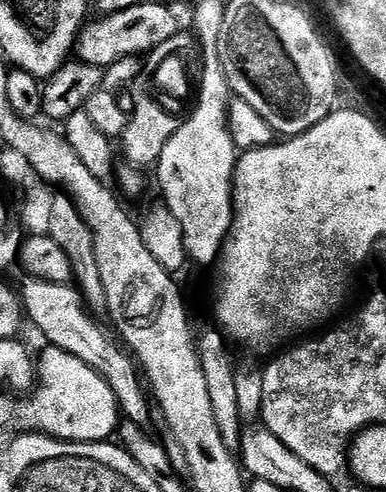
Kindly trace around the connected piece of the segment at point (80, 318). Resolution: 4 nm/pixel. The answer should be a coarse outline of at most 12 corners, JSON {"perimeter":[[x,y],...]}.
{"perimeter":[[24,281],[46,343],[101,373],[122,415],[146,425],[153,400],[136,361],[103,333],[79,288]]}

